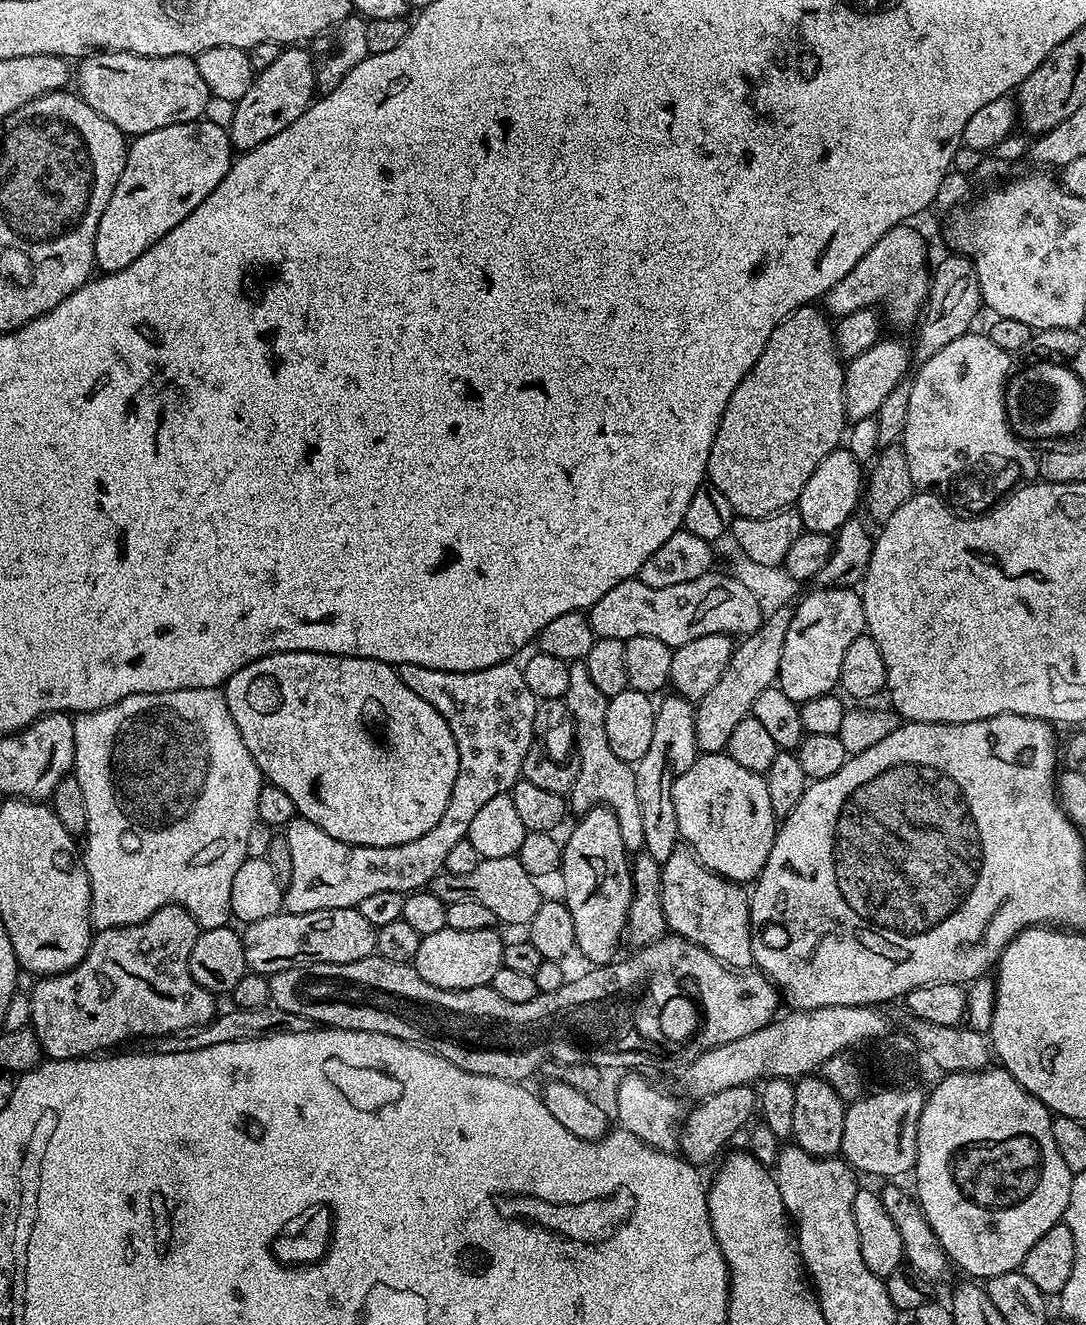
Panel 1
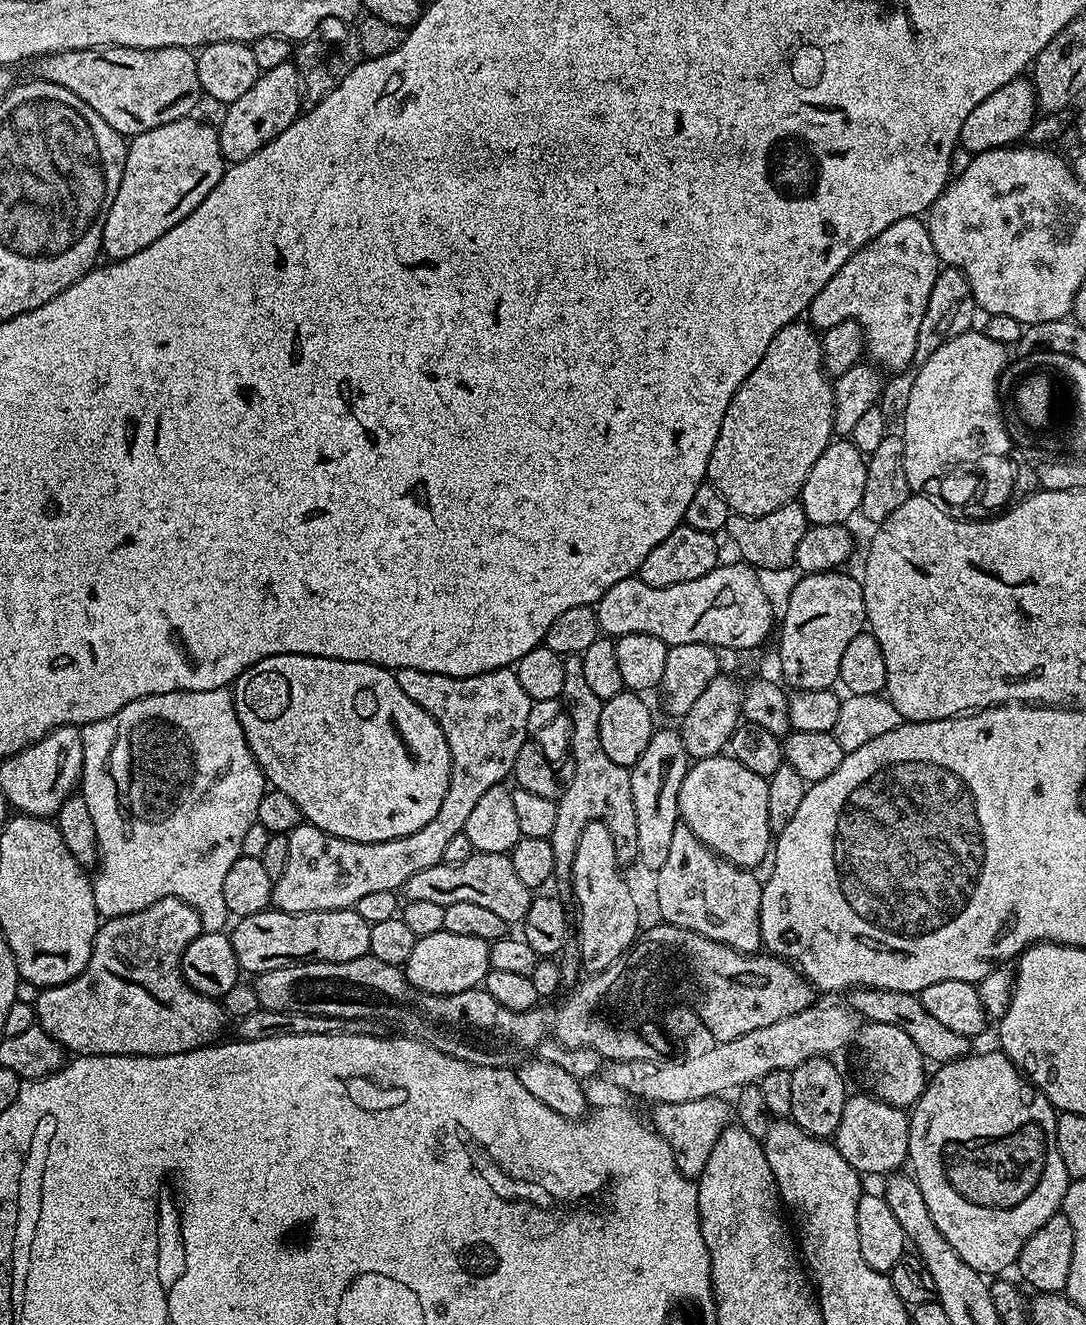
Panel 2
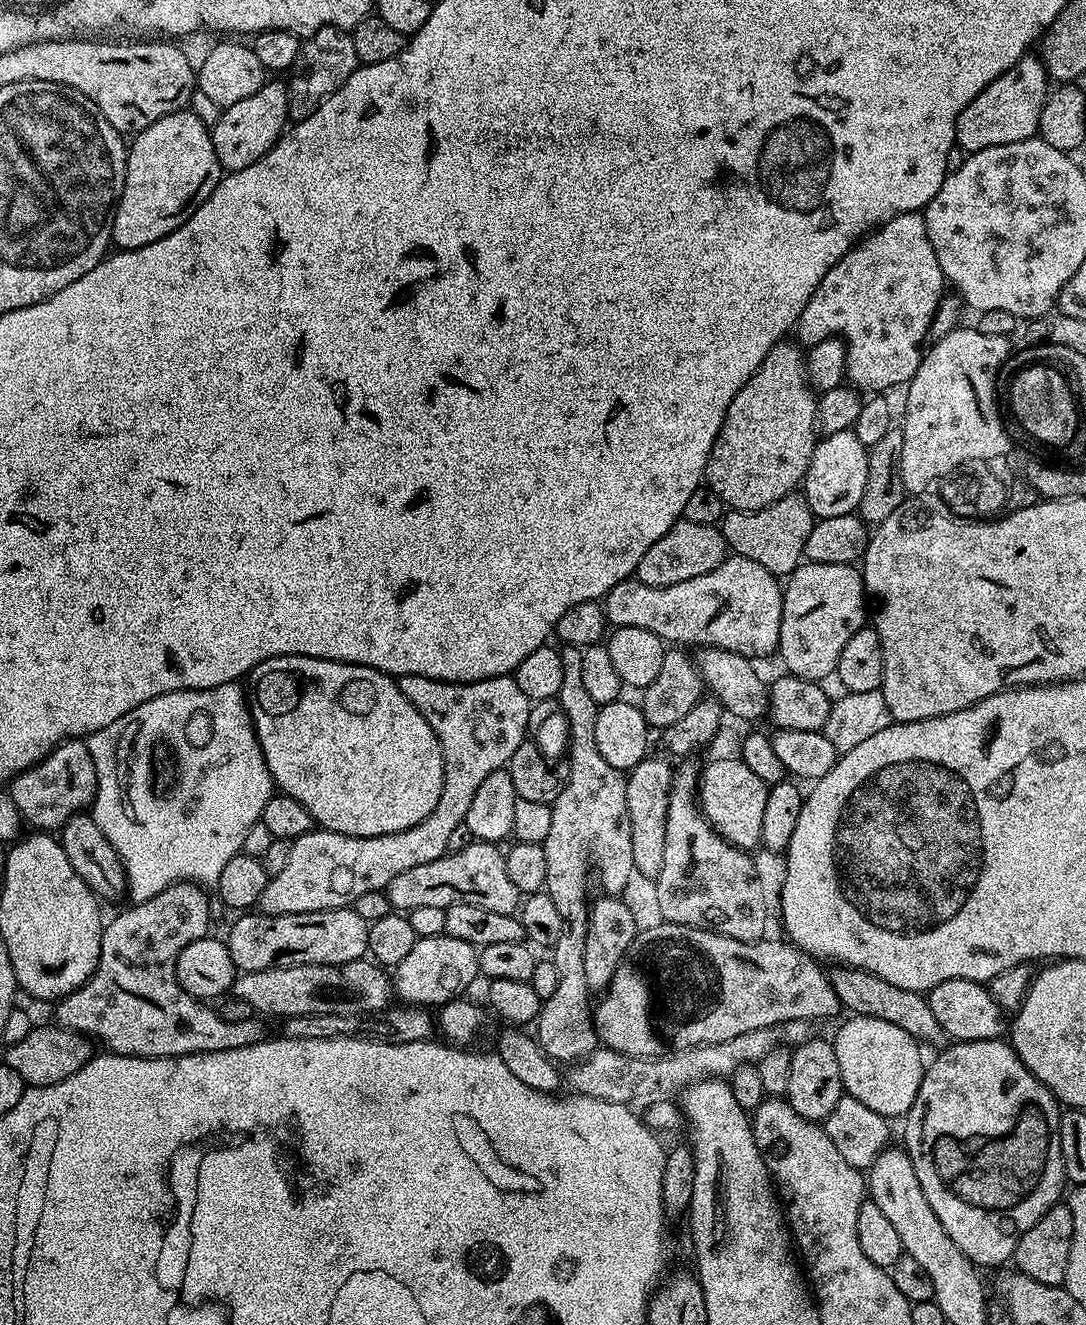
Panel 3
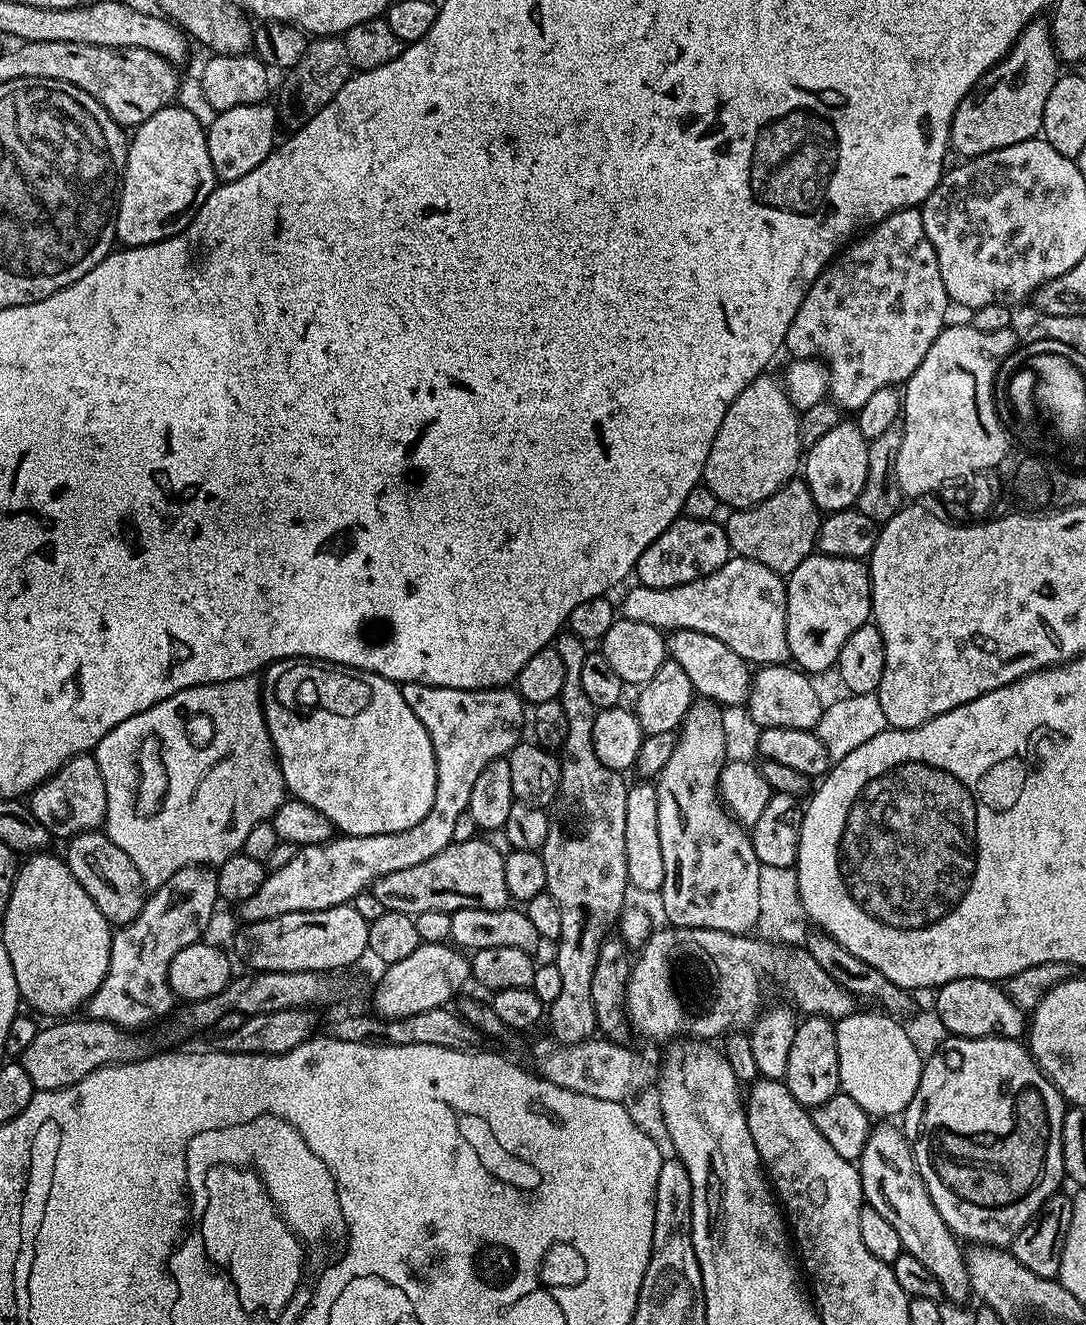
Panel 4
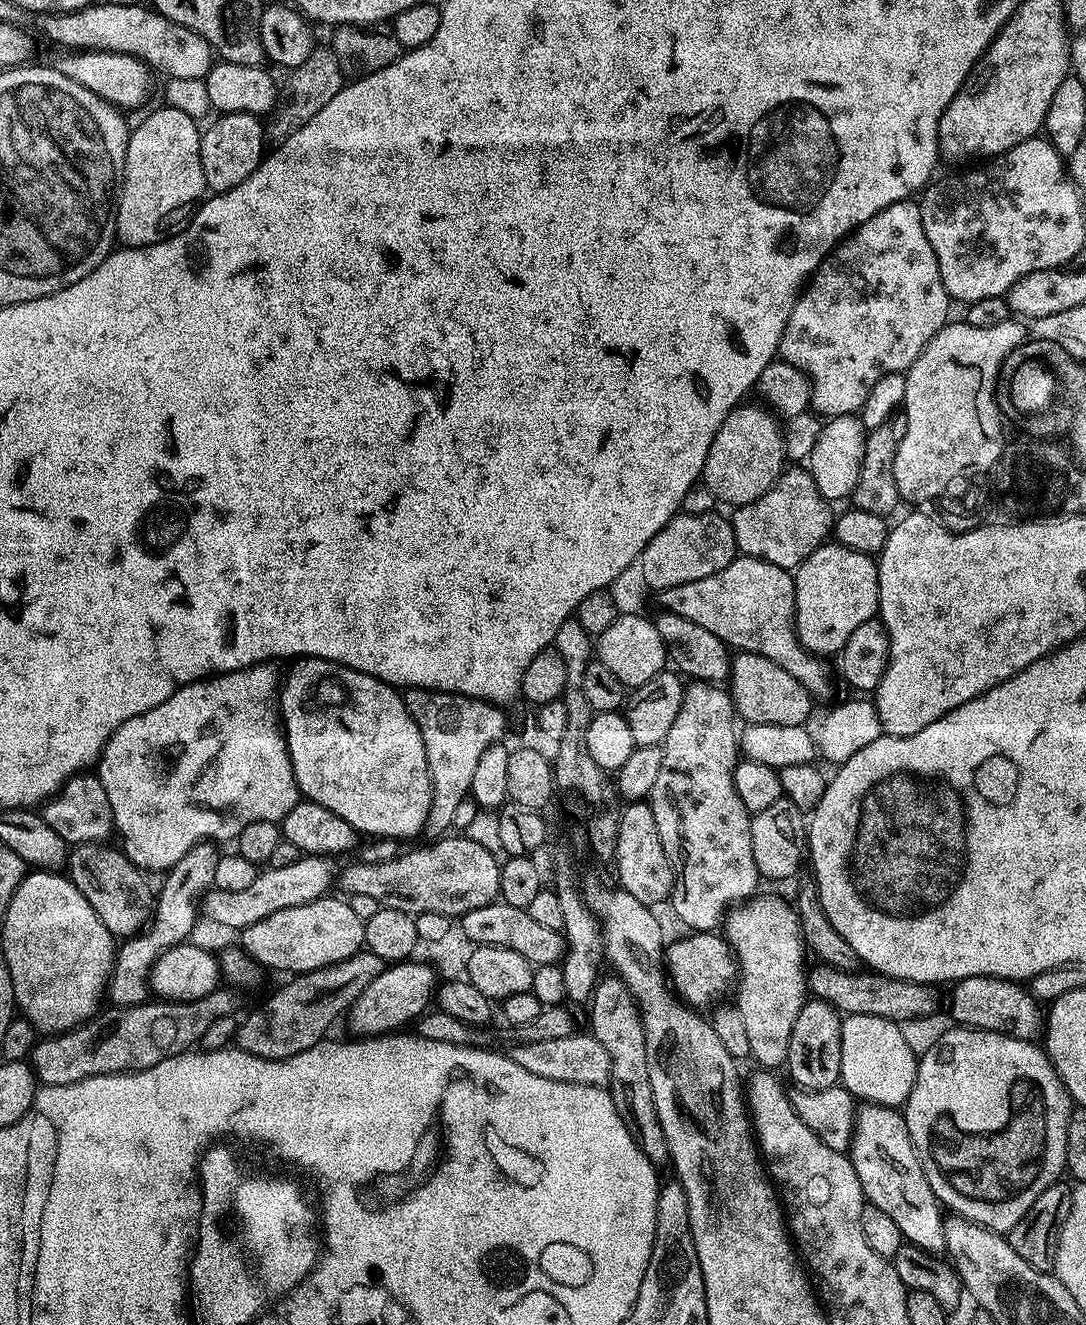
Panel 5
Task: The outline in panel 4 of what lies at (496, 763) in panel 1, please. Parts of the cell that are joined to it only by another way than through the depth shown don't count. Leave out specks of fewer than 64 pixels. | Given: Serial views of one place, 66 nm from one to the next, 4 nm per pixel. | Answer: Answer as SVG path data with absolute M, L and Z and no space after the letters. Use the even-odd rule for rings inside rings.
M406 684L400 689L402 698L426 726L436 755L436 793L432 808L414 826L401 832L377 836L345 836L324 844L301 847L292 862L265 875L258 894L239 901L241 921L253 924L266 918L278 918L291 912L317 912L352 901L375 880L406 866L418 866L426 858L434 858L438 850L453 843L454 822L468 811L470 790L478 782L478 774L490 762L507 757L516 747L516 723L524 716L525 701L511 687L439 688L429 684Z

